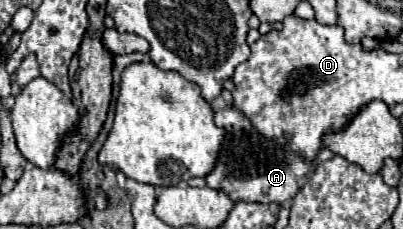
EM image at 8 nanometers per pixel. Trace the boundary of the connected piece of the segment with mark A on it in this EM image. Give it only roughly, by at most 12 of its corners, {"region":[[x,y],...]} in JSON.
{"region":[[237,108],[209,188],[233,202],[295,198],[313,162],[261,136]]}

